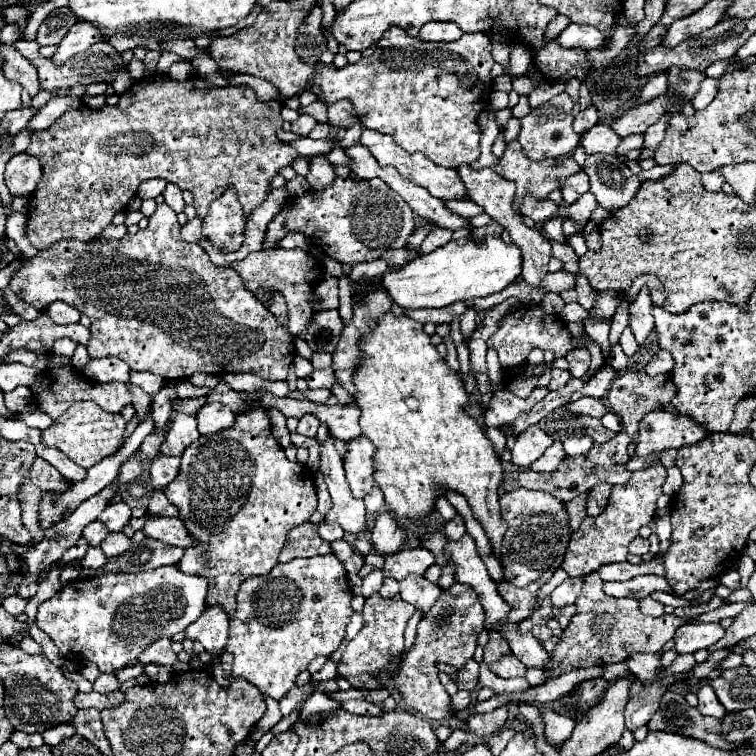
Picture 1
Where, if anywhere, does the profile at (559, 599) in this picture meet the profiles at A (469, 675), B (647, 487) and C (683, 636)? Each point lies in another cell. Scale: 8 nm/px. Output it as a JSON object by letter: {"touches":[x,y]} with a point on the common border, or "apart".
{"A":"apart","B":{"touches":[575,576]},"C":"apart"}

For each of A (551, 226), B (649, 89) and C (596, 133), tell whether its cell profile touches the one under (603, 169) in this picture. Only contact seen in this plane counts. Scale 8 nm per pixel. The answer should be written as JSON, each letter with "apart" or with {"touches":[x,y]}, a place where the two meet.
{"A":"apart","B":"apart","C":{"touches":[602,153]}}

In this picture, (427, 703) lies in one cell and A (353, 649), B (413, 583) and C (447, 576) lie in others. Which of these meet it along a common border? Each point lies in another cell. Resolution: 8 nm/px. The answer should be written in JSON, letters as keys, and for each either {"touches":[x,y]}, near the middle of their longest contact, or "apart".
{"A":{"touches":[400,661]},"B":{"touches":[433,605]},"C":{"touches":[449,587]}}

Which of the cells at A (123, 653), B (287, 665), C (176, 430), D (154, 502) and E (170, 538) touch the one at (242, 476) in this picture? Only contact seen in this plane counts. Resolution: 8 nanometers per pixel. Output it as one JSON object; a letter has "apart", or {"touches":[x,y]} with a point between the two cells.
{"A":{"touches":[199,576]},"B":{"touches":[243,583]},"C":{"touches":[190,444]},"D":{"touches":[171,502]},"E":{"touches":[187,530]}}

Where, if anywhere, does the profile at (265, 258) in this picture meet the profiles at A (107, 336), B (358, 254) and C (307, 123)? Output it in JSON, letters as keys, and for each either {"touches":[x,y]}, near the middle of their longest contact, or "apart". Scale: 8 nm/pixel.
{"A":{"touches":[244,284]},"B":{"touches":[268,248]},"C":"apart"}

